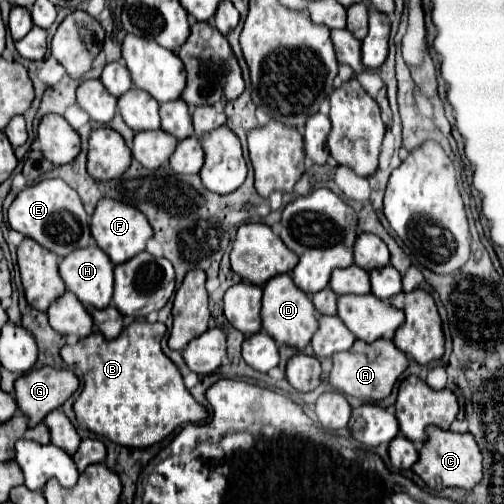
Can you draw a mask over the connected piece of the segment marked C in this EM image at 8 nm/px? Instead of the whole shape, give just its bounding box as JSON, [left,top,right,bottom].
[412,425,482,491]

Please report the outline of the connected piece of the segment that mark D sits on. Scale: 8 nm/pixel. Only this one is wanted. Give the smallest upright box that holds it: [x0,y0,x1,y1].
[262,275,318,351]

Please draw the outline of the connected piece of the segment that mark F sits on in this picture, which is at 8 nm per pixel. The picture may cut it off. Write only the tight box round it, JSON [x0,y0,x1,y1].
[90,199,154,265]

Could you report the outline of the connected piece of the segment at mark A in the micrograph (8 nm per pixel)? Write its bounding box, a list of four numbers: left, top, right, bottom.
[328,337,408,401]

